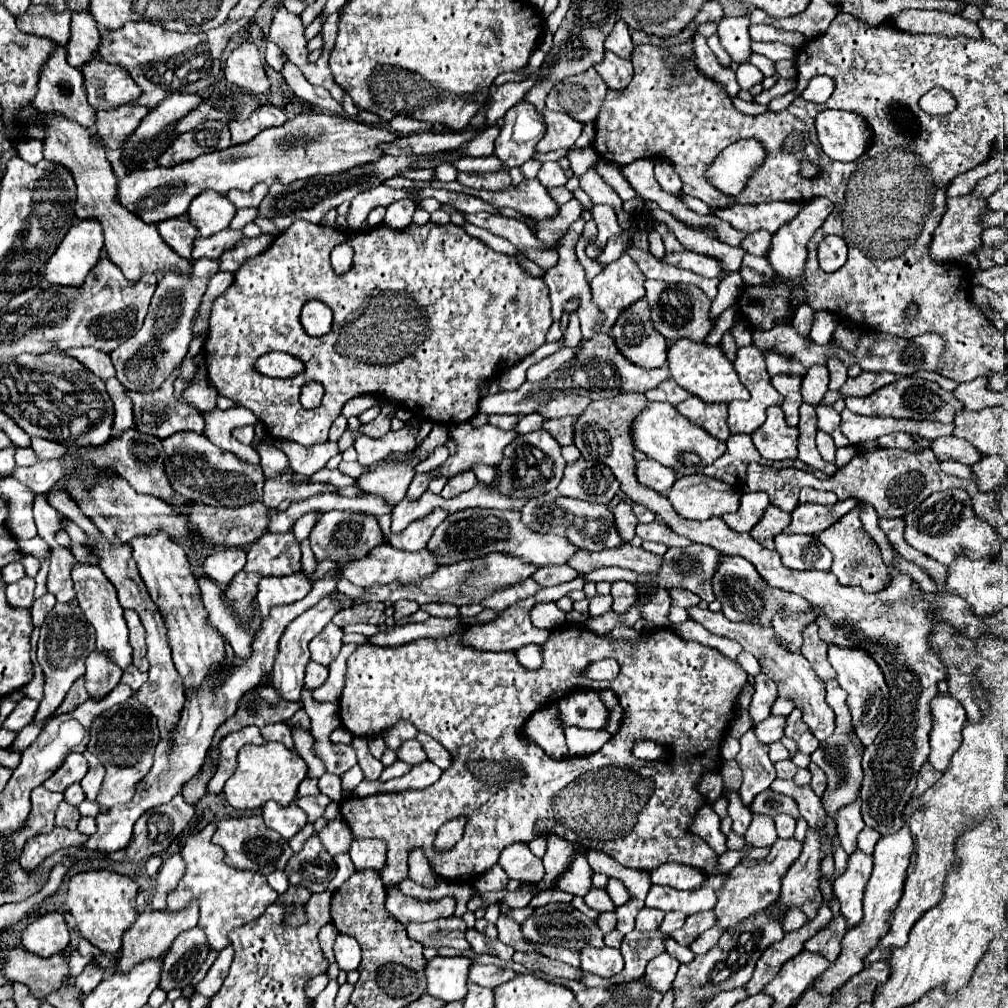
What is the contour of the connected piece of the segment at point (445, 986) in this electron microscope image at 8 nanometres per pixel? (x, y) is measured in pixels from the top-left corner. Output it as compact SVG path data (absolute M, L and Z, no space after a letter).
M435 957L427 963L427 993L445 1003L467 995L467 973L473 961L467 957Z

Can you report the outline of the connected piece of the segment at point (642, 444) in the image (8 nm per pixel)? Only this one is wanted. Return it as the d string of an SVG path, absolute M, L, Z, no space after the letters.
M651 403L635 419L635 447L647 453L647 457L659 461L661 465L675 469L677 477L703 471L707 465L719 459L727 449L725 443L711 437L705 429L697 427L687 417L677 413L677 407L671 403Z

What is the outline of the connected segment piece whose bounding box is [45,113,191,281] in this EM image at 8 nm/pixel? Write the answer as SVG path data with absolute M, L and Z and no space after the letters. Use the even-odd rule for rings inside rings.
M51 113L49 127L45 129L45 157L53 163L65 165L77 183L77 203L75 203L75 215L79 219L97 219L103 225L105 233L105 253L123 275L131 281L137 281L143 273L165 273L165 271L191 271L191 263L183 257L179 257L157 233L155 225L147 225L141 221L141 217L135 217L135 213L123 209L119 201L115 201L115 189L117 177L111 169L111 163L105 157L105 149L93 145L91 131L77 125L71 119L65 119L61 113Z

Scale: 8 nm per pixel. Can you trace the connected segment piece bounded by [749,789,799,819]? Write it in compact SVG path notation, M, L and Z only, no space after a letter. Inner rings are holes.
M765 789L763 793L759 793L753 803L749 805L751 813L773 813L777 815L779 811L789 811L789 815L793 819L799 817L799 811L797 811L797 805L791 797L787 795L781 795L781 793L775 793L771 789Z

